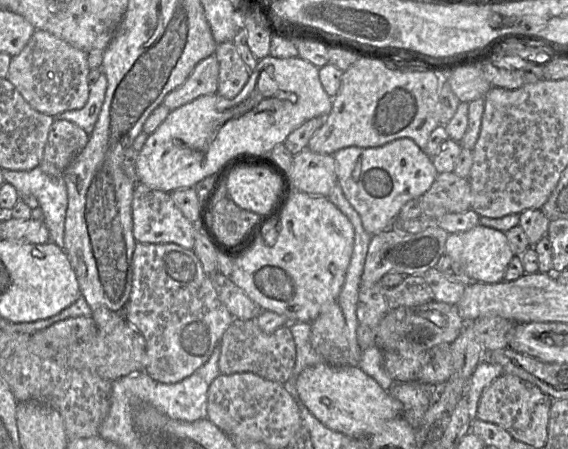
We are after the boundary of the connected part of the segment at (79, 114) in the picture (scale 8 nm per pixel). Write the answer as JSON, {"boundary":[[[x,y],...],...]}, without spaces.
{"boundary":[[[102,65],[98,70],[100,72],[99,78],[96,83],[89,88],[89,95],[86,104],[81,109],[69,110],[53,116],[54,121],[70,121],[81,127],[88,136],[93,132],[107,89],[107,78],[105,73],[102,71]]]}

